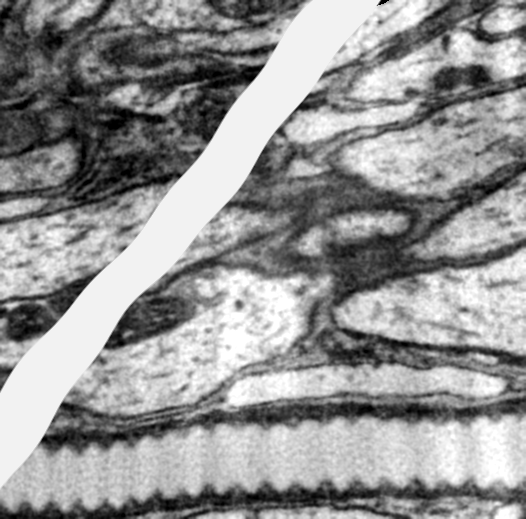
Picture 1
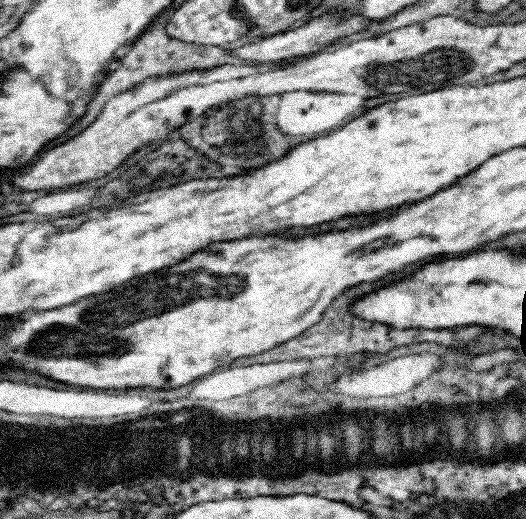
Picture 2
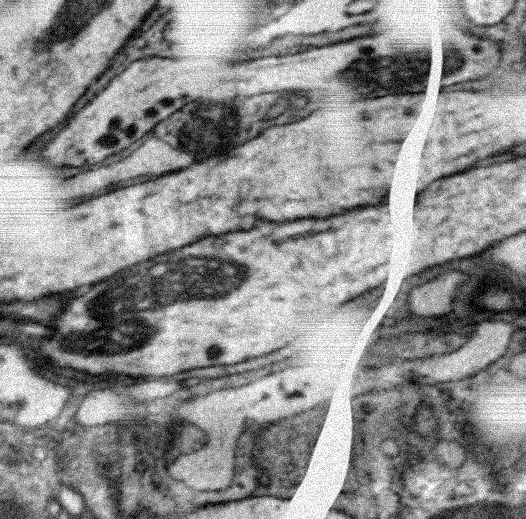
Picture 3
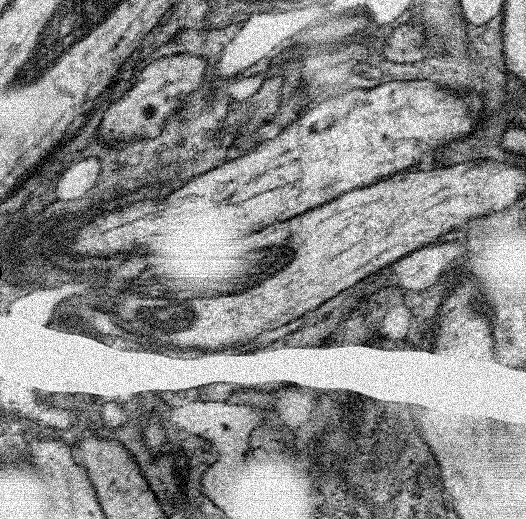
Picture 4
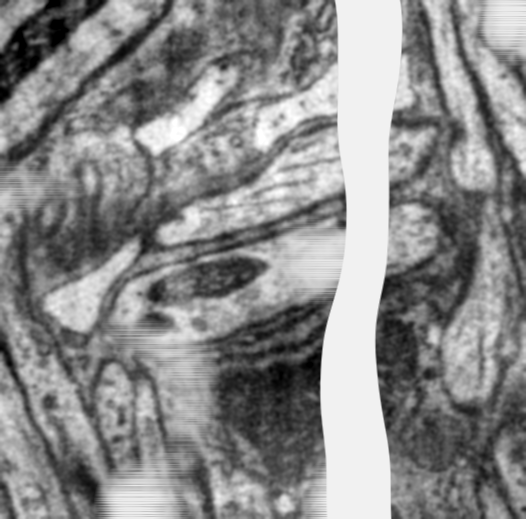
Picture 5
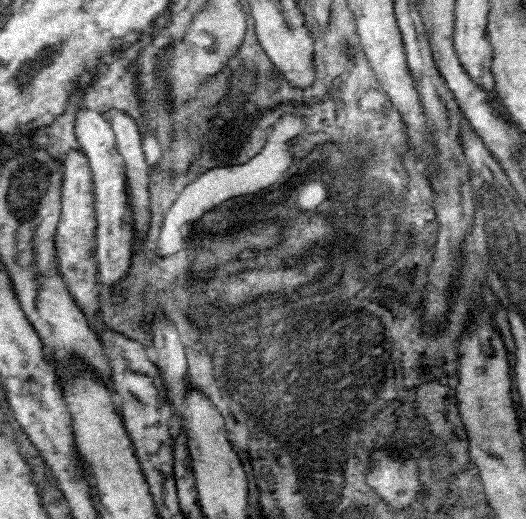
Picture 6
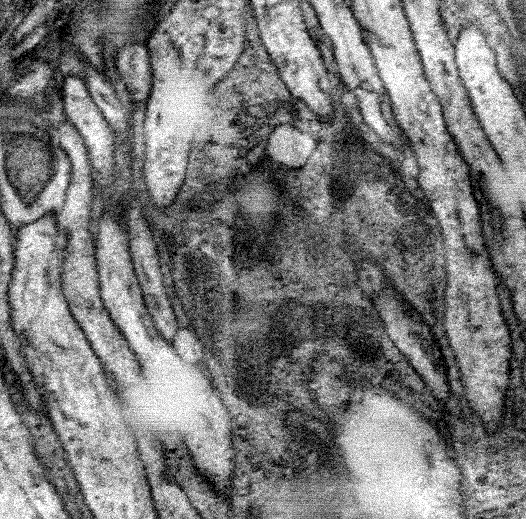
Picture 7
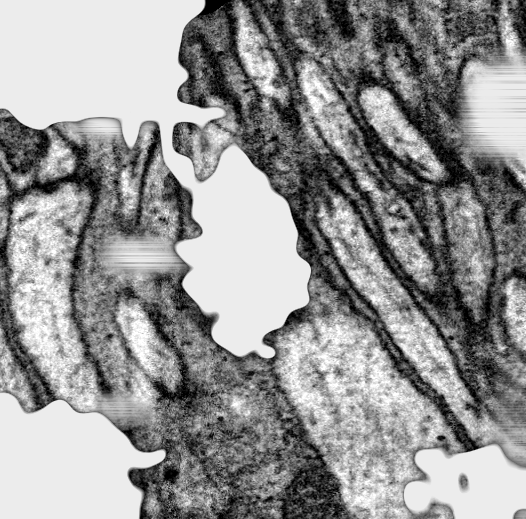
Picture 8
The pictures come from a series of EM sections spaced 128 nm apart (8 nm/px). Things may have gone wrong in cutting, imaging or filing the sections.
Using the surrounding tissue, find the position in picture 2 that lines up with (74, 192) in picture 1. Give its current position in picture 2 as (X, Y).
(80, 197)

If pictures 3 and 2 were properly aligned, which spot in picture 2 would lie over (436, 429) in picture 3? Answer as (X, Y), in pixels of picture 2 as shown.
(419, 425)

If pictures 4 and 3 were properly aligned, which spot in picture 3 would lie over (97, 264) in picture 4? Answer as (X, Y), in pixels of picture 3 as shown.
(78, 276)

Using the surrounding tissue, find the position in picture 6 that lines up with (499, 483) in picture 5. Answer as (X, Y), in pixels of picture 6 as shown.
(488, 484)

